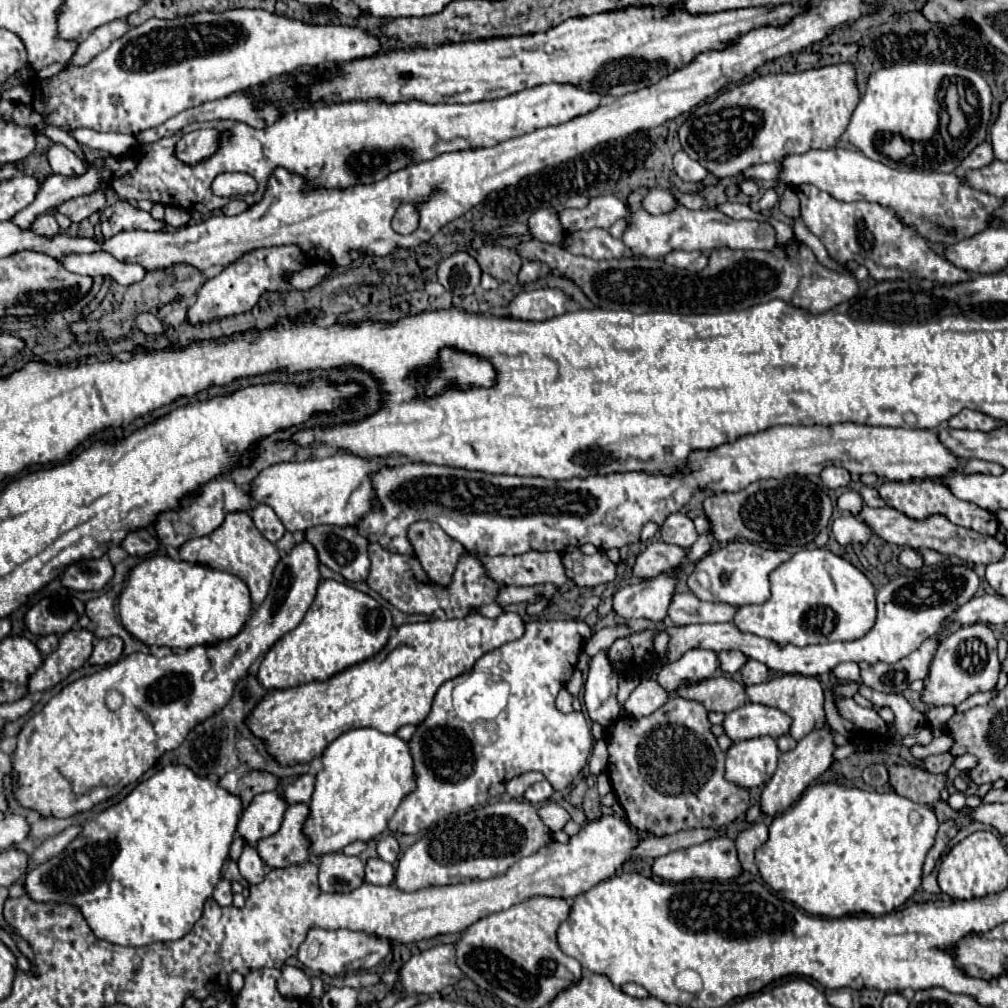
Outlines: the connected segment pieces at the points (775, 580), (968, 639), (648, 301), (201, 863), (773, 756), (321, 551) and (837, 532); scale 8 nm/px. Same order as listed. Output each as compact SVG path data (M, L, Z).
M826 548L800 550L788 564L770 576L772 596L760 606L742 606L734 624L772 642L810 646L824 642L848 642L866 636L876 622L876 590L872 582L848 560Z
M976 622L972 626L962 626L960 630L950 634L944 642L940 642L924 686L924 700L934 706L942 704L958 706L976 692L992 690L998 682L998 674L1000 674L1000 662L992 630L982 622Z
M528 240L518 246L520 256L528 260L542 260L554 274L572 278L586 296L604 310L630 310L636 314L664 310L680 314L704 314L704 312L728 312L744 310L768 300L784 300L810 312L826 312L836 304L850 300L860 292L854 274L836 272L824 268L812 250L802 242L790 242L788 246L776 246L770 252L764 250L732 250L720 248L710 254L708 268L704 272L690 274L670 264L650 258L624 258L624 260L592 260L586 256L574 256L568 250Z
M170 764L166 768L162 768L160 772L156 772L154 776L150 776L148 780L140 782L122 802L110 806L108 810L104 810L102 814L98 814L94 820L86 822L82 832L68 844L66 852L54 856L52 860L40 864L40 866L32 866L26 874L26 892L28 896L32 896L32 900L56 900L56 902L72 902L76 906L80 906L86 922L90 924L92 932L102 938L102 940L108 940L108 942L114 942L114 944L122 944L122 946L147 946L154 942L170 942L176 941L185 936L194 922L202 916L202 908L204 908L204 902L210 898L212 890L214 890L214 884L220 880L220 872L222 872L222 866L228 858L228 850L230 850L230 844L234 840L234 832L236 832L236 824L240 820L240 814L242 814L242 800L240 796L236 794L230 794L226 788L222 788L218 782L210 780L208 776L198 776L196 772L192 772L186 764Z
M770 736L734 742L726 752L726 778L744 788L762 786L776 772L778 758L780 750Z
M316 526L306 530L306 538L316 546L320 562L342 574L350 582L364 582L370 574L368 540L356 528Z
M854 514L836 518L832 522L832 534L834 534L836 542L842 544L842 546L848 546L848 544L866 544L874 536L870 526L862 518L858 518Z

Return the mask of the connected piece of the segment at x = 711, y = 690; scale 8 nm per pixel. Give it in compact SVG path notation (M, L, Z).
M716 676L716 678L706 678L700 682L692 682L686 686L680 686L676 690L678 696L686 700L696 700L704 704L708 712L732 712L748 702L748 696L744 692L744 684L726 678L726 676Z

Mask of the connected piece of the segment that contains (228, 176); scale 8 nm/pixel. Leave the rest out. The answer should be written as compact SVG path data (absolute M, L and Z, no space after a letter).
M224 172L212 182L213 193L224 198L250 194L254 190L256 190L256 180L244 172Z

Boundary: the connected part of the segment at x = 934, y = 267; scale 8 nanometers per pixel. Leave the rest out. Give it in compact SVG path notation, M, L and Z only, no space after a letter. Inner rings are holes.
M802 184L796 188L800 198L802 220L826 246L832 260L858 262L864 264L874 280L908 280L908 278L928 278L940 284L956 284L956 280L968 280L968 274L946 258L938 256L920 240L912 236L912 228L904 228L890 208L872 202L840 202L828 192L818 190L812 184Z

